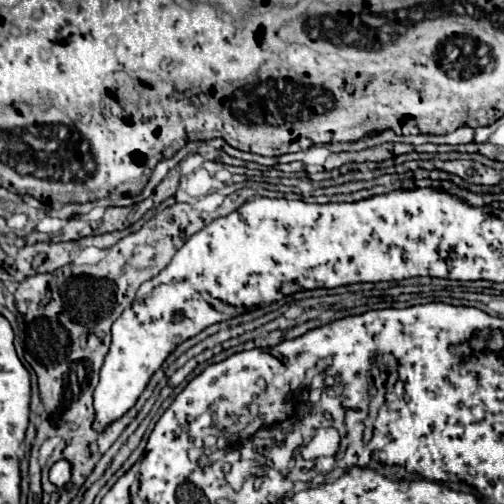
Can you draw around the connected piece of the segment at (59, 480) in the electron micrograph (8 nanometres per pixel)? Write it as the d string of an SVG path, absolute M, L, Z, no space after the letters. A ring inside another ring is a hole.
M60 460L54 464L54 468L50 470L50 482L58 488L65 487L71 478L71 466L66 460Z

